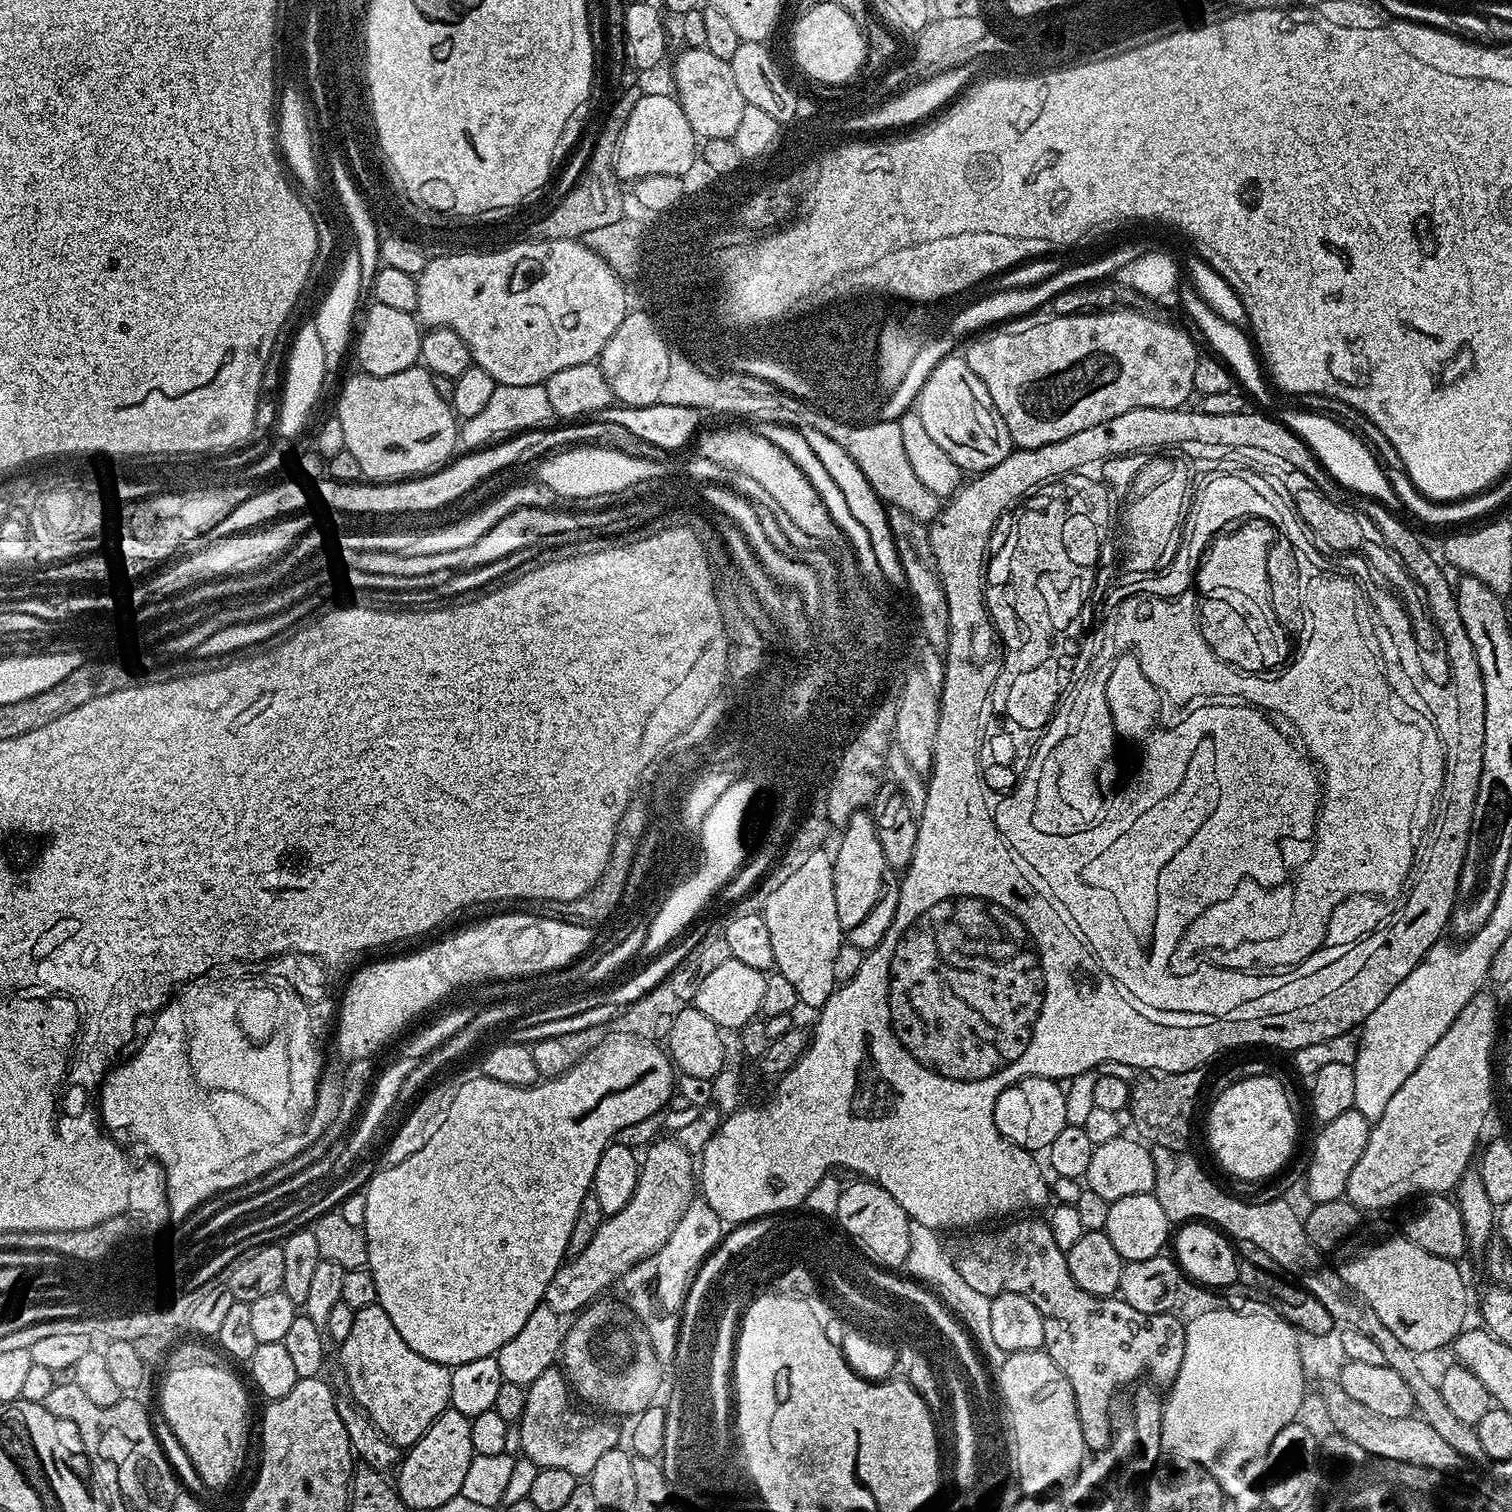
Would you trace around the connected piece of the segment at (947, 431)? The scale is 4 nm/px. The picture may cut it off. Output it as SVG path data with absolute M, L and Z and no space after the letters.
M950 355L934 368L916 398L914 409L930 437L961 471L979 474L993 469L1014 451L1010 432L993 407L990 390L970 370L963 355Z

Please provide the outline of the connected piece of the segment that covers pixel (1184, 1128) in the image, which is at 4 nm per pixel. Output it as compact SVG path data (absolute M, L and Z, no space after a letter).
M1199 1068L1185 1072L1158 1072L1144 1074L1137 1084L1130 1088L1130 1107L1133 1112L1135 1131L1140 1131L1149 1145L1166 1146L1166 1150L1185 1151L1192 1136L1192 1115L1196 1112L1196 1099L1200 1087L1205 1087L1205 1073Z

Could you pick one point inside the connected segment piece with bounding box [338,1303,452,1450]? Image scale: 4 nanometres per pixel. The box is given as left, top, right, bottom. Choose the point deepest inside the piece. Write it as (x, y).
(403, 1393)

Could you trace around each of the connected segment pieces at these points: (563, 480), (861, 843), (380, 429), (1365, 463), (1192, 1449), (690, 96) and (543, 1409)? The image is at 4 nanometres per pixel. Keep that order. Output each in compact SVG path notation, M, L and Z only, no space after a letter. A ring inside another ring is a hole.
M572 446L543 457L539 483L550 486L561 498L569 501L591 501L596 496L612 496L642 485L648 476L648 460L622 454L618 450L595 446ZM569 496L569 498L568 498Z
M867 811L853 814L840 837L840 845L834 851L832 861L834 906L838 906L840 931L846 934L847 943L855 948L876 948L886 930L890 930L890 922L898 906L898 876L886 862L886 854L882 854L882 842L878 842L876 837L876 824Z
M417 366L385 376L359 375L341 386L334 419L342 426L345 449L354 454L365 481L404 482L437 471L453 459L458 448L458 417L451 403L434 390L427 368Z
M1294 406L1282 414L1279 413L1278 418L1293 433L1303 438L1320 464L1342 488L1350 492L1352 490L1351 493L1355 495L1368 496L1372 500L1386 505L1392 511L1397 511L1401 507L1400 499L1397 498L1390 482L1387 481L1385 472L1378 466L1377 459L1370 454L1370 450L1351 432L1351 429L1331 421L1330 418L1323 418L1322 415L1306 414L1305 411Z
M1217 1308L1187 1321L1182 1366L1163 1401L1163 1453L1197 1462L1218 1482L1228 1498L1235 1498L1257 1485L1256 1480L1267 1469L1270 1443L1279 1430L1297 1419L1306 1397L1306 1373L1301 1364L1299 1331L1279 1316L1265 1313Z
M708 48L683 49L684 53L671 65L675 97L680 101L686 114L686 122L696 132L697 137L726 138L731 140L738 130L738 121L742 119L742 110L746 107L738 82L734 78L731 63L714 54Z
M559 1367L548 1368L546 1374L534 1378L534 1382L527 1385L526 1410L518 1422L520 1452L533 1460L538 1468L570 1470L570 1474L578 1478L587 1478L598 1458L621 1443L620 1432L611 1424L611 1419L601 1418L595 1411L583 1407L575 1408L572 1400L574 1393Z

